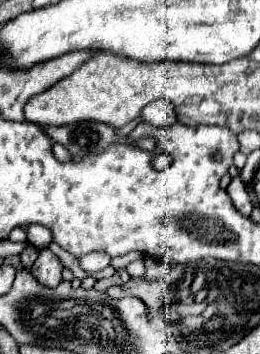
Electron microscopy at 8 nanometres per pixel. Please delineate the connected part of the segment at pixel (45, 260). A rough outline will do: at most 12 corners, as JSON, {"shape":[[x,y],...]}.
{"shape":[[47,248],[31,266],[31,274],[43,286],[61,282],[59,258]]}

